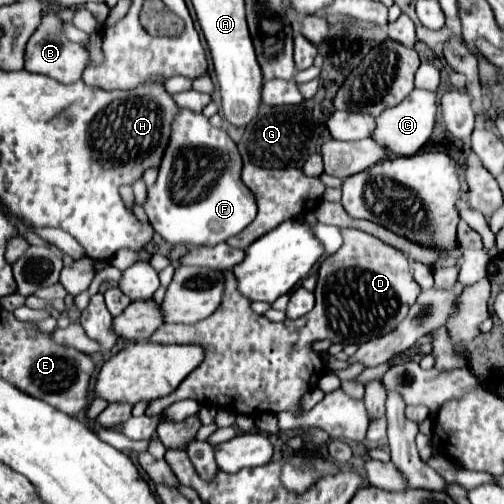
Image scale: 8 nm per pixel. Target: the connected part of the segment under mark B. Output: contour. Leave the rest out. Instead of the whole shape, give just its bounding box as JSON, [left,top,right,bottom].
[24,8,88,84]

